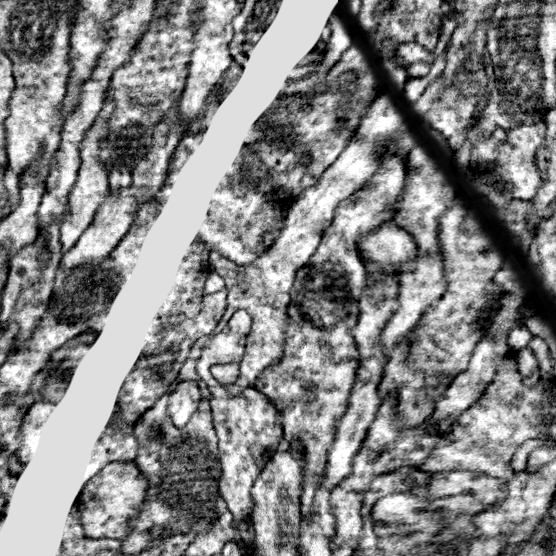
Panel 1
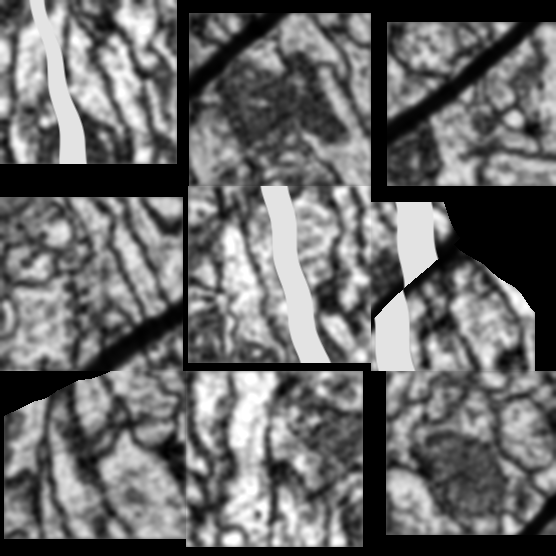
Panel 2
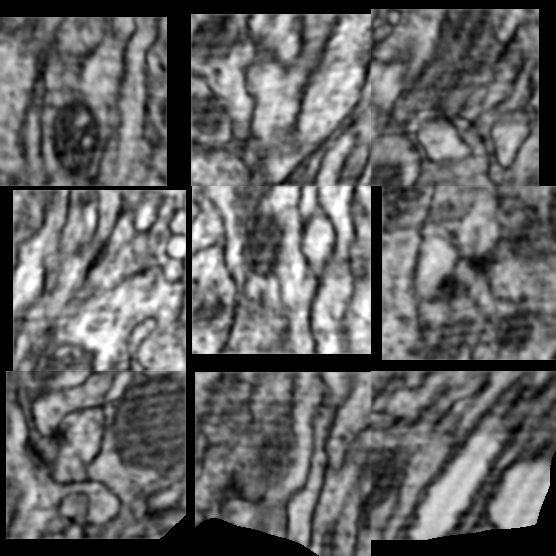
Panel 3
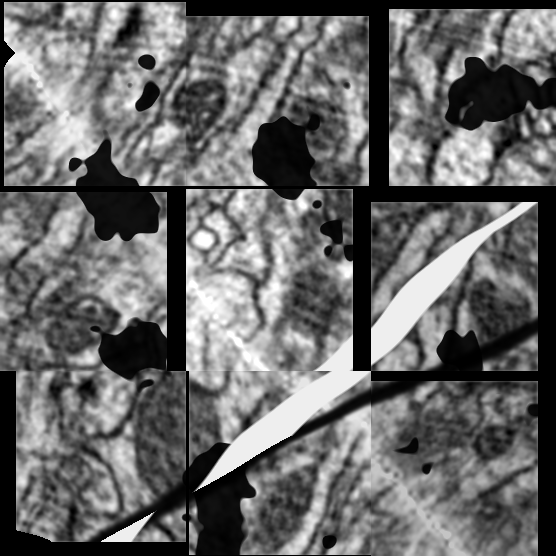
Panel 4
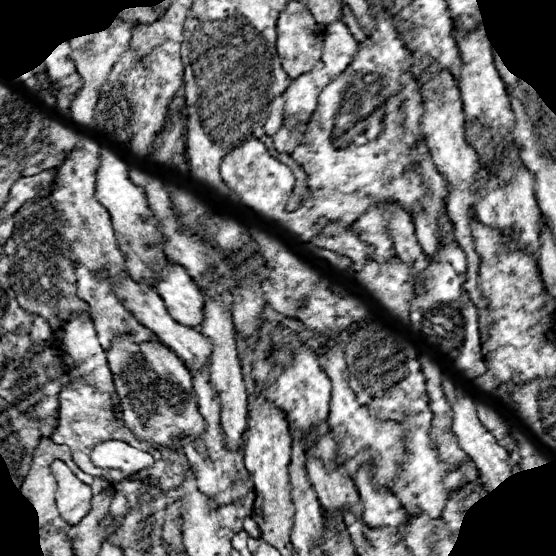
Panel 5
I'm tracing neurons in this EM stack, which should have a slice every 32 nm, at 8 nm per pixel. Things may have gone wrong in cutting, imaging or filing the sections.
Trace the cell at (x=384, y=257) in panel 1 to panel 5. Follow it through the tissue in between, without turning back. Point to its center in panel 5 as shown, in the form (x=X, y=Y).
(x=181, y=297)

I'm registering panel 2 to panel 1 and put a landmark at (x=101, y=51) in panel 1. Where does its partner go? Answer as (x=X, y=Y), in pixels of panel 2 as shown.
(x=364, y=247)

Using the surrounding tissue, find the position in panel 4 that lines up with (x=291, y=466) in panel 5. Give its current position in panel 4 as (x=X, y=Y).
(x=448, y=129)

